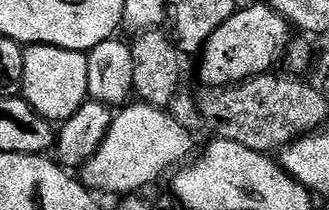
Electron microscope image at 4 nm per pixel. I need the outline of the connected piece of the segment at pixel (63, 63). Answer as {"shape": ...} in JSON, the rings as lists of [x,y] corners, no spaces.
{"shape":[[[32,45],[25,50],[24,60],[26,61],[26,73],[22,95],[43,119],[49,121],[69,119],[89,98],[86,79],[88,57],[85,52],[67,51],[61,47]]]}

